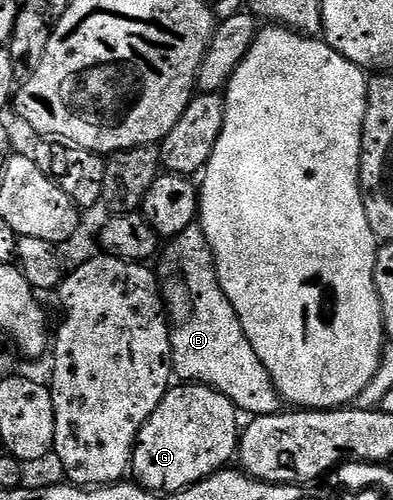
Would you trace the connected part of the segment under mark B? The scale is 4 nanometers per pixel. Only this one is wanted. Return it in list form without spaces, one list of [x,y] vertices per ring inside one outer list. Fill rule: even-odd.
[[[200,223],[187,226],[183,234],[172,237],[164,245],[160,260],[173,283],[169,289],[164,289],[163,296],[171,309],[169,341],[176,379],[214,388],[231,398],[238,413],[249,412],[250,417],[282,411],[283,401],[267,366],[263,366],[259,354],[255,354],[255,346],[251,346],[235,314],[235,306],[231,306],[227,294],[223,294],[213,251]]]

